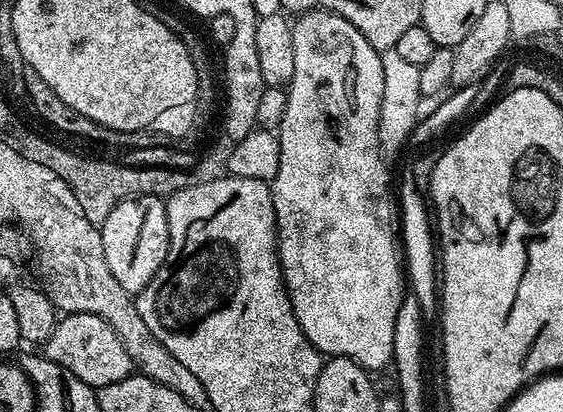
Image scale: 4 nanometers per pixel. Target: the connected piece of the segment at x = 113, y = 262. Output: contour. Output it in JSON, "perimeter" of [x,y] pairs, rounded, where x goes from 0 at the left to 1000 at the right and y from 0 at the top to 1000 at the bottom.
{"perimeter":[[[247,471],[240,481],[220,481],[210,490],[185,541],[176,549],[179,580],[183,583],[183,621],[190,621],[190,650],[197,650],[197,670],[206,692],[215,692],[224,704],[224,716],[242,718],[249,714],[275,660],[293,638],[293,624],[300,609],[300,546],[297,544],[297,515],[293,490],[275,476]]]}

